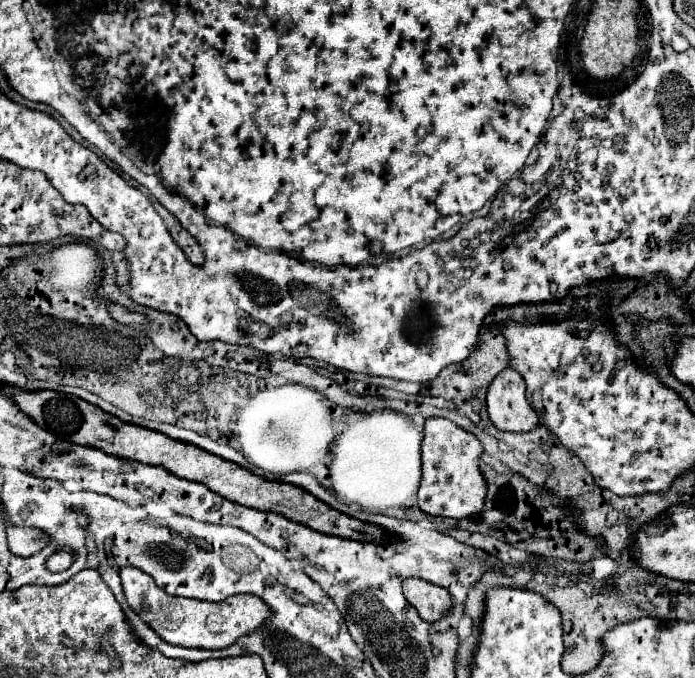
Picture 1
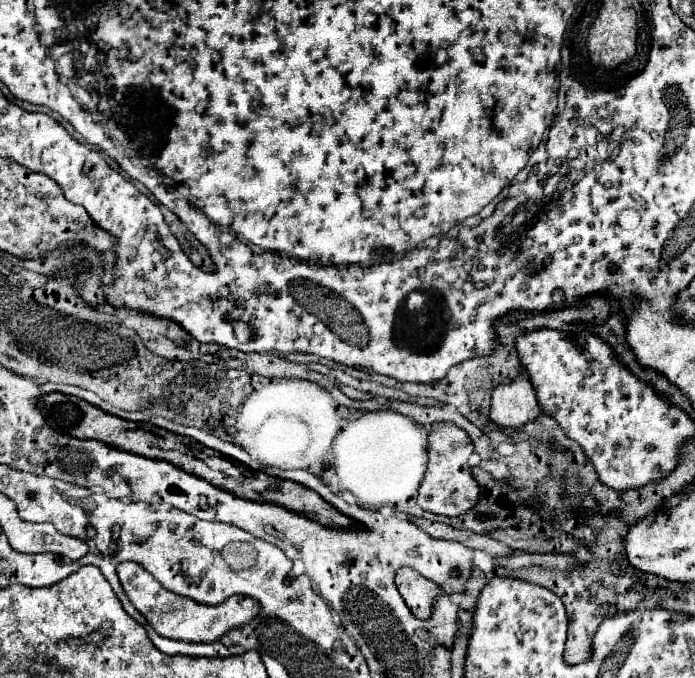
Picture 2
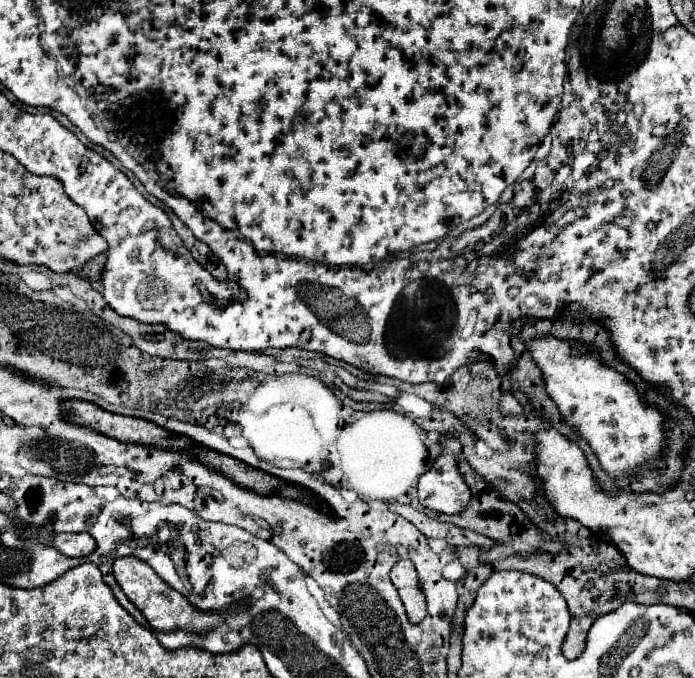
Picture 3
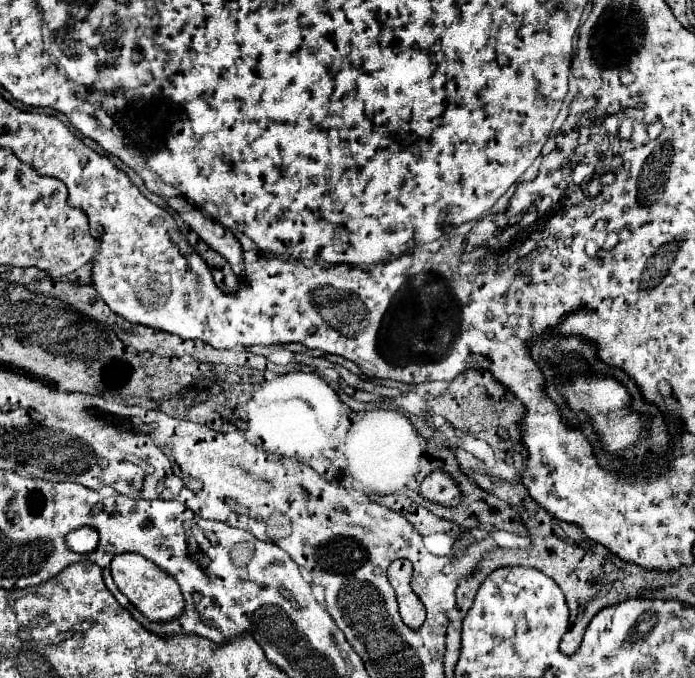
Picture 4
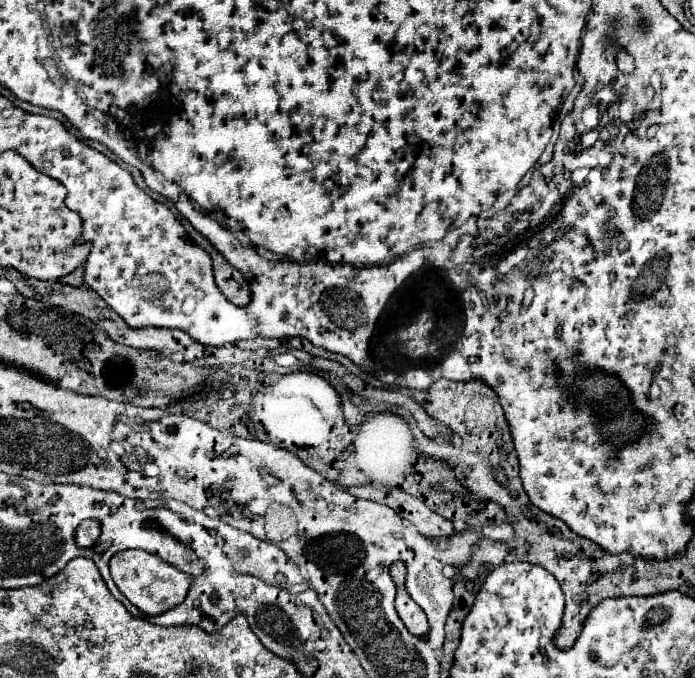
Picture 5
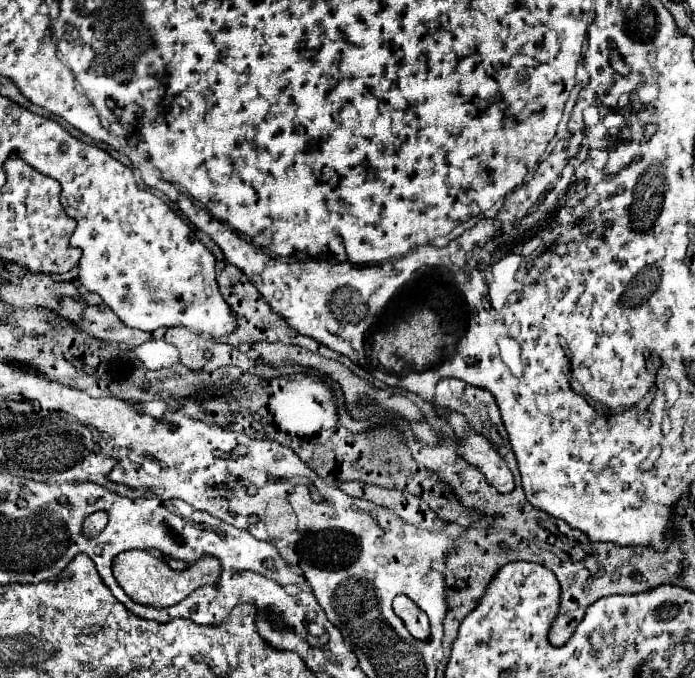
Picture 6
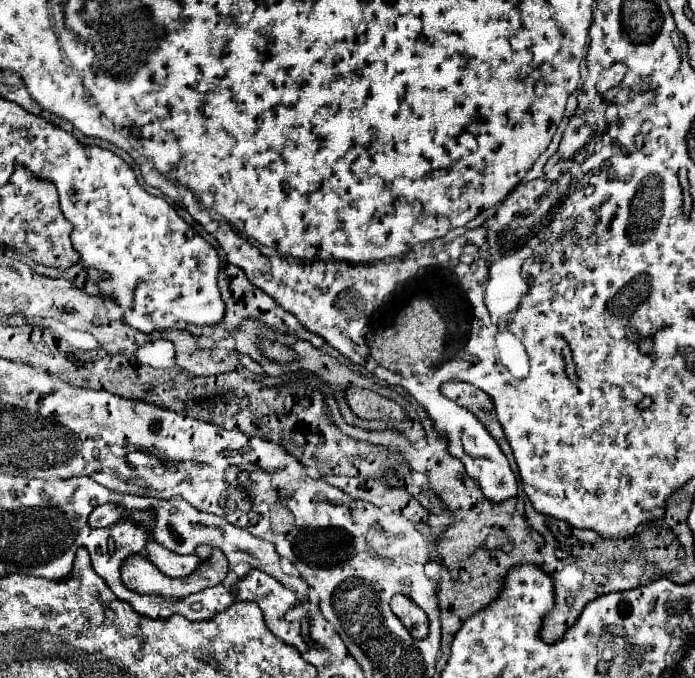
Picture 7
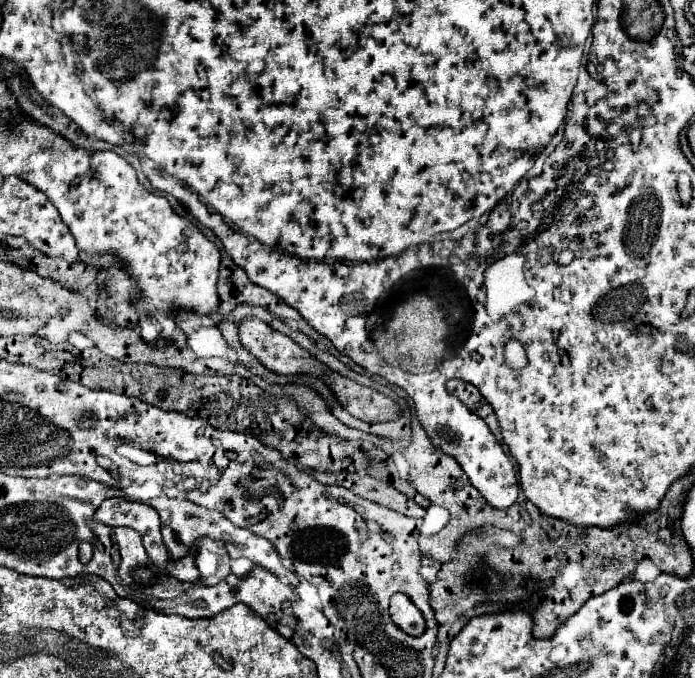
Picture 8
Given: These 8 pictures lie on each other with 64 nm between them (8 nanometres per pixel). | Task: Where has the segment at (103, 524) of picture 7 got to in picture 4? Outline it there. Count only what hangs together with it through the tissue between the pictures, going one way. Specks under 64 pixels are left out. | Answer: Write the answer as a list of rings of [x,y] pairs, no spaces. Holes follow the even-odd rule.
[[[78,528],[66,536],[66,546],[78,554],[90,554],[98,546],[98,534],[94,528]]]

